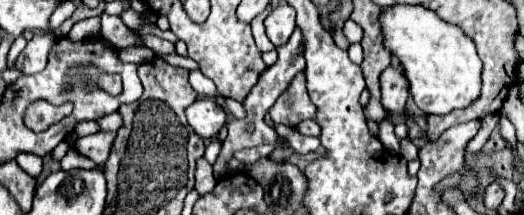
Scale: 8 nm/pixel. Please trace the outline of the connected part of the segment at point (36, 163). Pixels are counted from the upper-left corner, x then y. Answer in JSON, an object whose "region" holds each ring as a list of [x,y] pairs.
{"region":[[[20,153],[20,155],[16,157],[16,163],[18,163],[20,169],[26,171],[28,175],[32,175],[32,177],[38,177],[38,175],[40,175],[40,157],[30,155],[30,153]]]}

